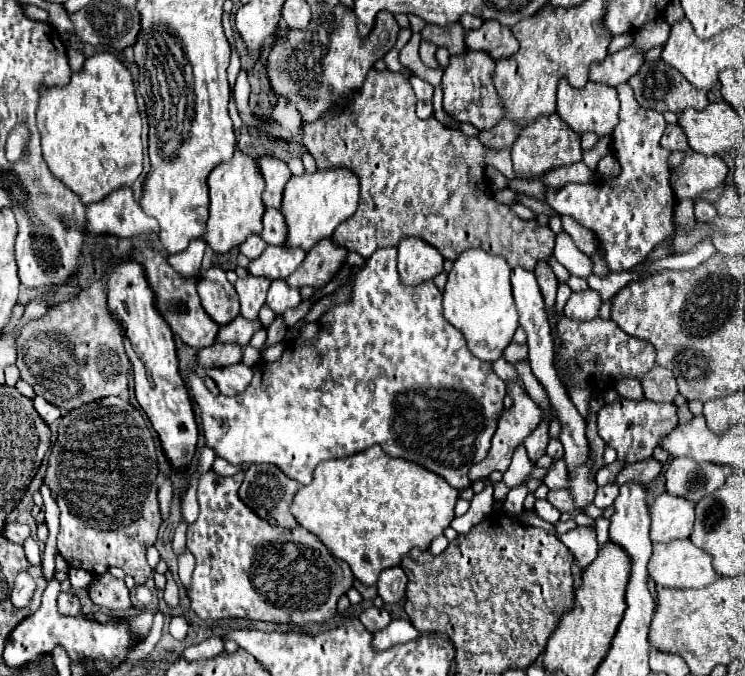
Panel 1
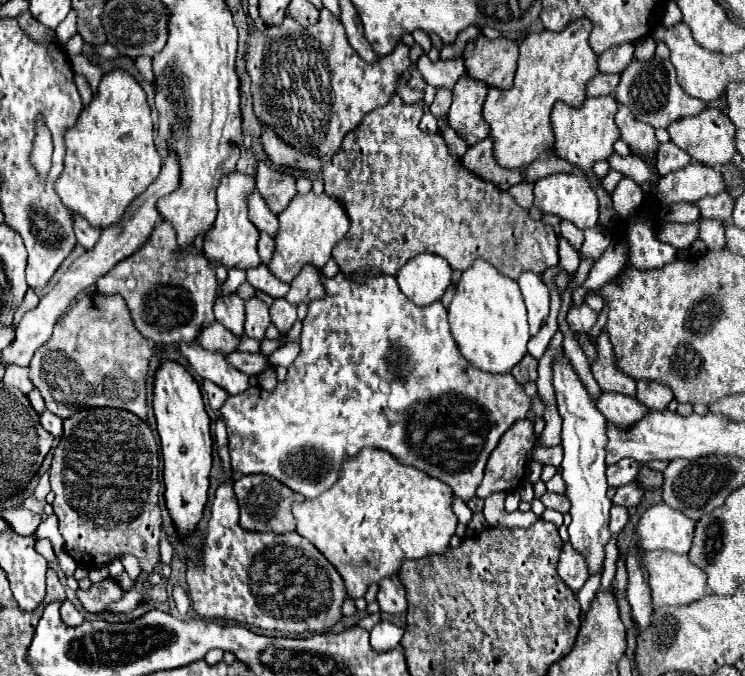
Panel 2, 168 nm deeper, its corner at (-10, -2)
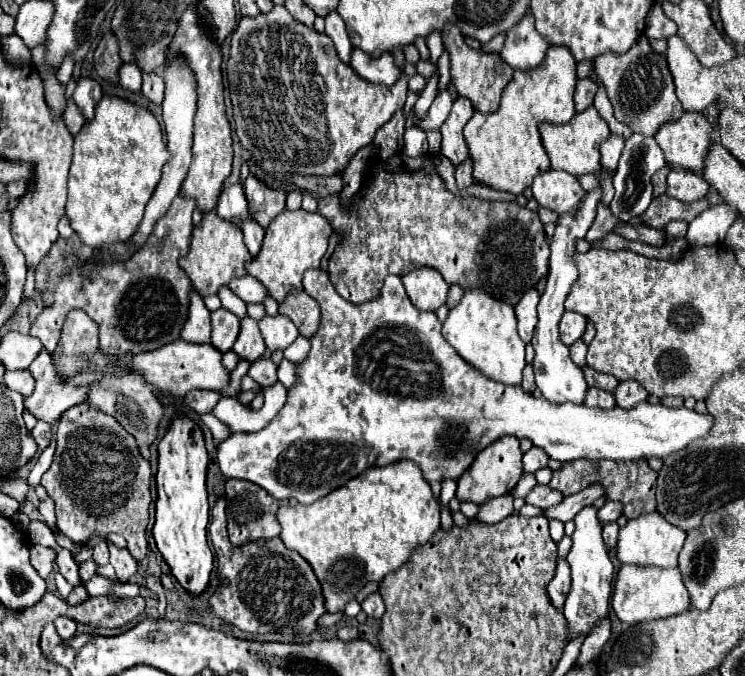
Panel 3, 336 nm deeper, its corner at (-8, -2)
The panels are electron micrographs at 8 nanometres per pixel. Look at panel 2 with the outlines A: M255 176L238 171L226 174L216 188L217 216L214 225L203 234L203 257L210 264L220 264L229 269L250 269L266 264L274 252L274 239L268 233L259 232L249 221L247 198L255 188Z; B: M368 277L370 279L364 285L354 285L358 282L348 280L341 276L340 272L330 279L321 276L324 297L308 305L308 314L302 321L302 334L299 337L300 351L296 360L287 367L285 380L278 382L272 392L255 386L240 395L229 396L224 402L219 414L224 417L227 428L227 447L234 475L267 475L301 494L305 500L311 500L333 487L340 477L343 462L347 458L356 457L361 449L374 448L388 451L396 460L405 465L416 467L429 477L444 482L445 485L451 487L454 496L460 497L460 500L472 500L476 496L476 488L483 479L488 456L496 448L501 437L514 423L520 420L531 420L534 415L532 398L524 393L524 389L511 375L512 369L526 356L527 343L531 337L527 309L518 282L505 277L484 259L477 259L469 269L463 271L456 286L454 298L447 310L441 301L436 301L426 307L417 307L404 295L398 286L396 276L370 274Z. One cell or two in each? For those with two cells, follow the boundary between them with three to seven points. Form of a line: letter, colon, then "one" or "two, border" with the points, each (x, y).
A: two, border (259, 232), (256, 249), (257, 255), (263, 263)
B: two, border (447, 310), (446, 315), (450, 334), (458, 351), (477, 368), (487, 372), (510, 373)

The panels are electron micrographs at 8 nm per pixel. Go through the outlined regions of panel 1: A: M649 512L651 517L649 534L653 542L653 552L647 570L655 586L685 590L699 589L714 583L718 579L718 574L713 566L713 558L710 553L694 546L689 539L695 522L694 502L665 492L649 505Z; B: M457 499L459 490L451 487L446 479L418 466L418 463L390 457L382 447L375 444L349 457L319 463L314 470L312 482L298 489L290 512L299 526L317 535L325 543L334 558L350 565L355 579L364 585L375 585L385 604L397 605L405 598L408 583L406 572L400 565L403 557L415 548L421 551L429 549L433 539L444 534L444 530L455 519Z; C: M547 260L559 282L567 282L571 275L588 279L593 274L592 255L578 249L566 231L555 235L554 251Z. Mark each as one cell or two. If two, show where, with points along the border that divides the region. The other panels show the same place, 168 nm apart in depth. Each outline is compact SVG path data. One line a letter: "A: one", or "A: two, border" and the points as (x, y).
A: two, border (688, 538), (679, 538), (667, 542), (653, 542)
B: two, border (399, 565), (386, 568), (378, 576), (375, 586)
C: two, border (553, 253), (553, 256), (571, 274)

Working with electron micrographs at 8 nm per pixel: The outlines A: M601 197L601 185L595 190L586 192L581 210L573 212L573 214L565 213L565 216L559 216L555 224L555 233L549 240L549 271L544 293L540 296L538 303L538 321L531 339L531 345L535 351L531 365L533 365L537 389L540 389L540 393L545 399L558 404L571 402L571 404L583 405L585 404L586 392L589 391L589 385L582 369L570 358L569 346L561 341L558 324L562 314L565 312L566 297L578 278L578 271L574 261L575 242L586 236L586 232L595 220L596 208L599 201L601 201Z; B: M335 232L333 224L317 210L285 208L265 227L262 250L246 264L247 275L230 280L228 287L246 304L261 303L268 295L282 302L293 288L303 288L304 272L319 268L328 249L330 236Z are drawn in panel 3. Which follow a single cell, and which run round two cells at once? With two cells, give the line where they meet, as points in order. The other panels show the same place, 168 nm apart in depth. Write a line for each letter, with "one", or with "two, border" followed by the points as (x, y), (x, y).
A: one
B: two, border (247, 274), (254, 276), (267, 289), (269, 294)

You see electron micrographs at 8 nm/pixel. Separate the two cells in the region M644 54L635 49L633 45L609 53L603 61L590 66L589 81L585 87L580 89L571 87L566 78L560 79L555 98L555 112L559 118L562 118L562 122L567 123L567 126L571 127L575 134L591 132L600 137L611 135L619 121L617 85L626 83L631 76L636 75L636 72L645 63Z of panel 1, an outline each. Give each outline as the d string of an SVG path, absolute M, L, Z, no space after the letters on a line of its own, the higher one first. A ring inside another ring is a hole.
M633 45L609 53L603 61L590 66L589 80L614 87L626 83L645 63L644 54Z
M562 78L558 82L555 112L559 118L562 118L562 122L567 123L567 126L575 131L575 134L591 132L600 137L611 135L619 121L617 87L589 80L585 87L577 89L577 87L571 87L566 78Z

